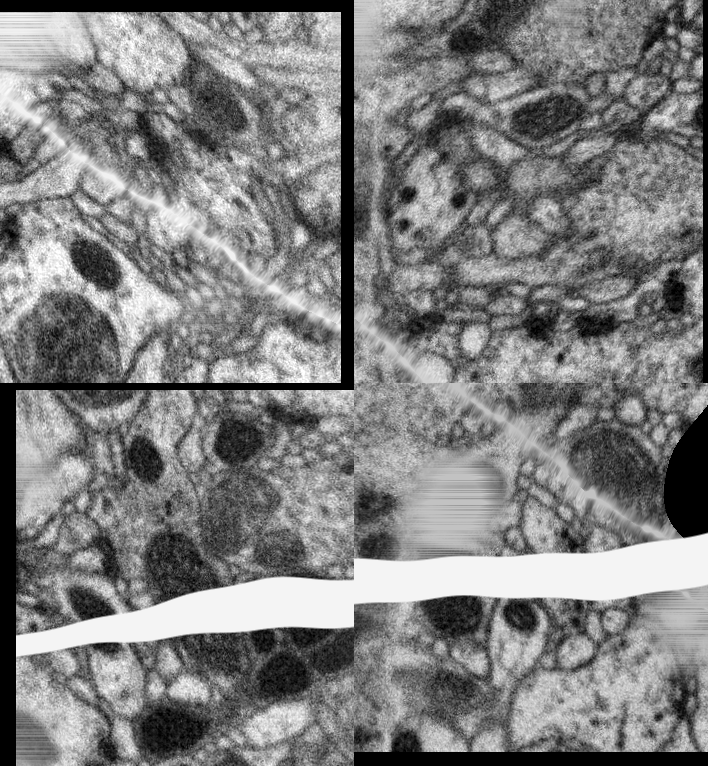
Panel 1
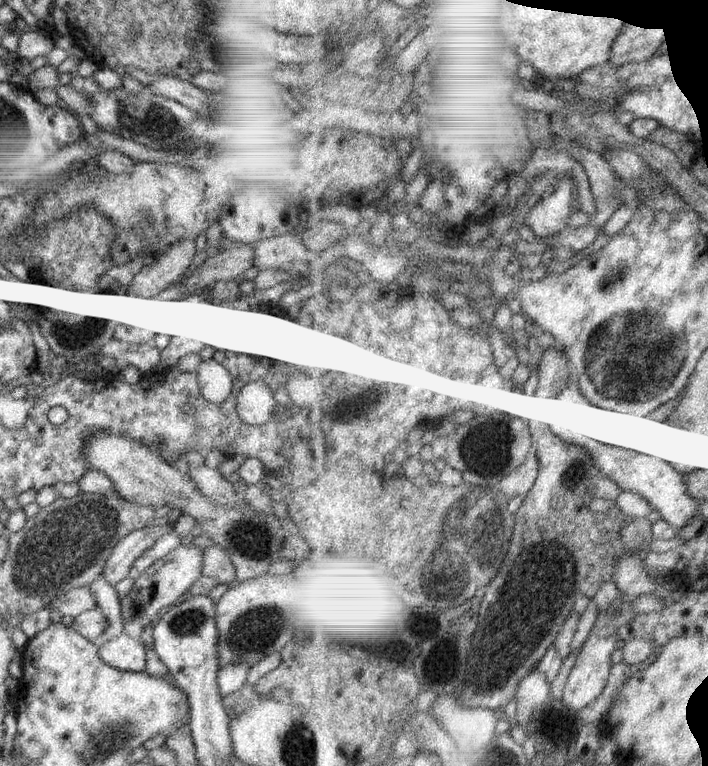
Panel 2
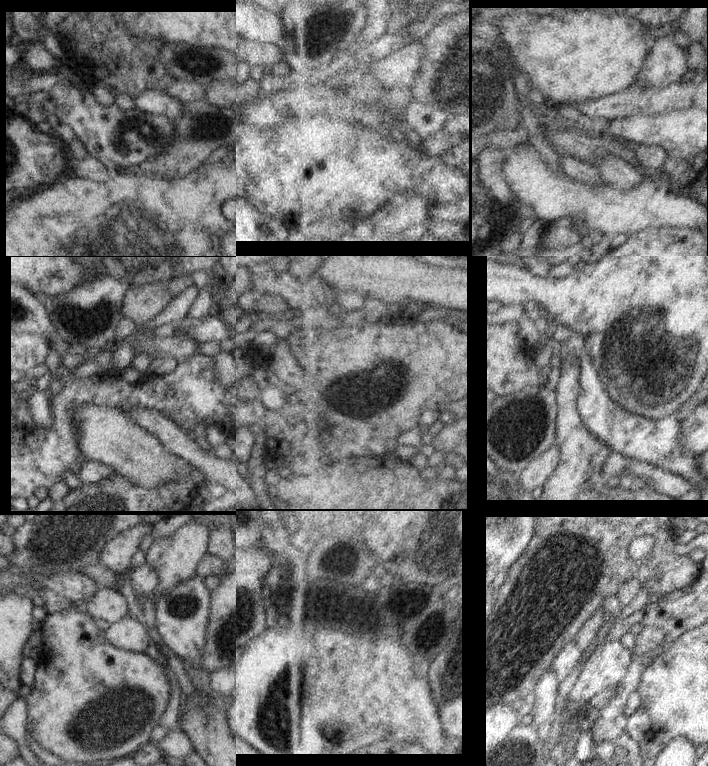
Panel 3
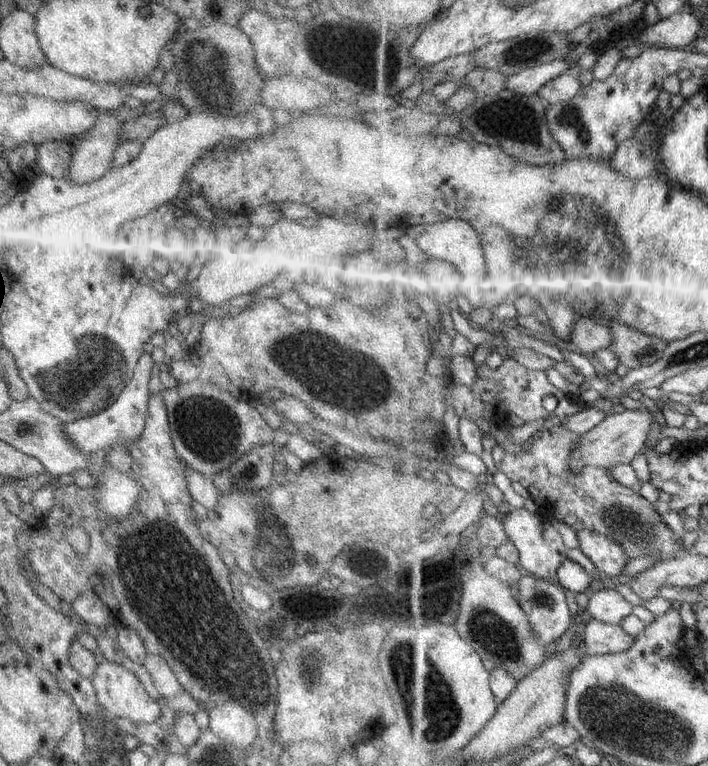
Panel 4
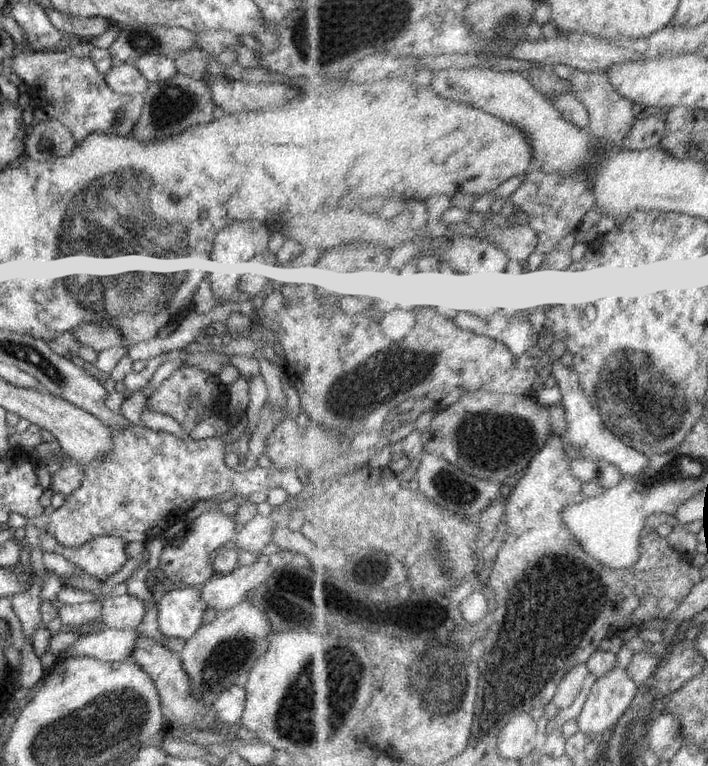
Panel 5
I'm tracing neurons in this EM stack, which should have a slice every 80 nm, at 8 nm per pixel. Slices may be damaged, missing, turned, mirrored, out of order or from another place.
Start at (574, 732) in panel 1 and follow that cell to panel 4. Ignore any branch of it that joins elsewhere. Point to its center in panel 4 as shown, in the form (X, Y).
(649, 708)

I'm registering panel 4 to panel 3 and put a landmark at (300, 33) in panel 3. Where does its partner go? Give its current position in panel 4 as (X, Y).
(381, 60)

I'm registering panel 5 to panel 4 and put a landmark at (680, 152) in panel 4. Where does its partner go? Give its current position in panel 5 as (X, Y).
(18, 142)

